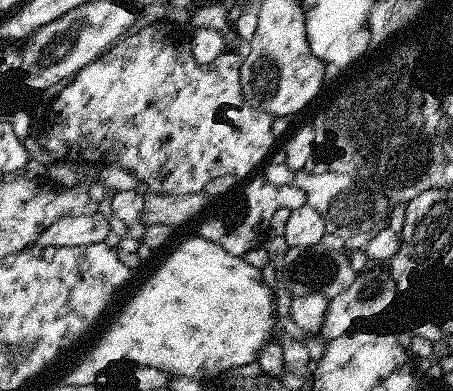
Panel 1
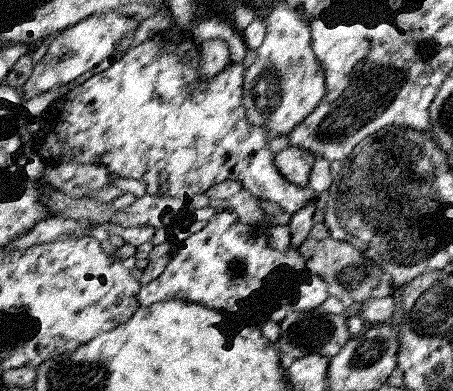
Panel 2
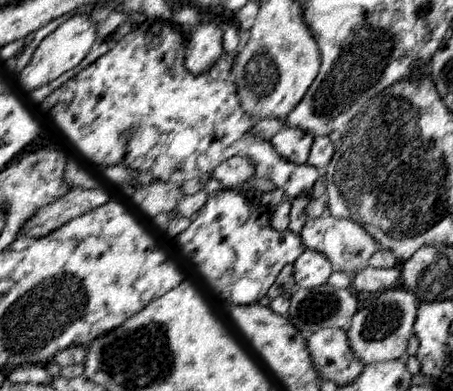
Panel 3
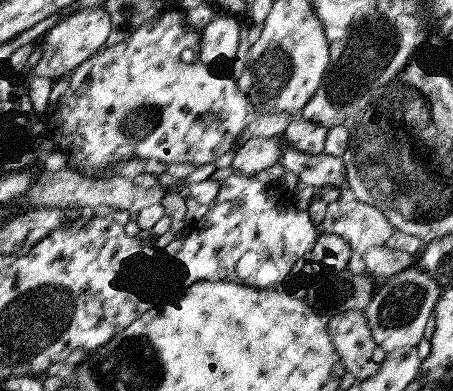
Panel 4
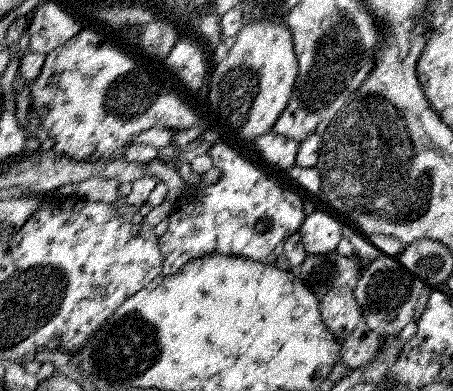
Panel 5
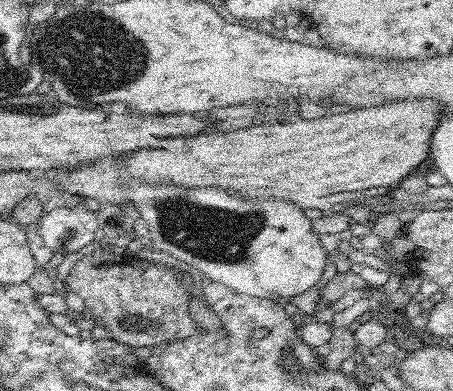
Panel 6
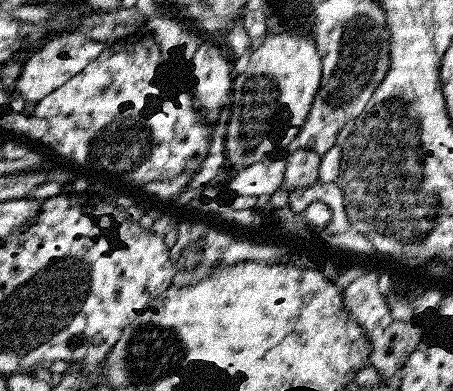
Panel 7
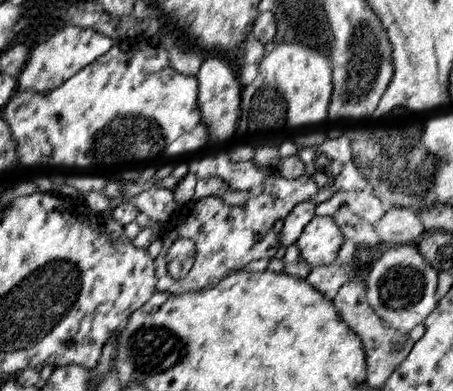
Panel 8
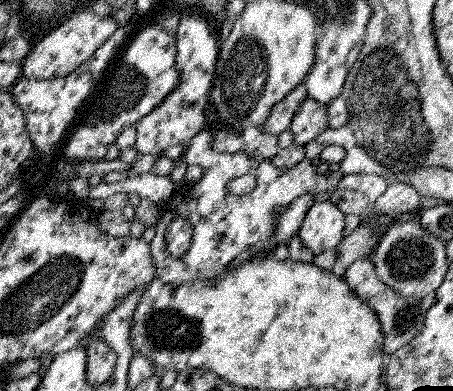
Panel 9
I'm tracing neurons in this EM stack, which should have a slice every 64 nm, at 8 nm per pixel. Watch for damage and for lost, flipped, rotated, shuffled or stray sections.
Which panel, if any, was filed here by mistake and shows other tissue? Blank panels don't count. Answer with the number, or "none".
6

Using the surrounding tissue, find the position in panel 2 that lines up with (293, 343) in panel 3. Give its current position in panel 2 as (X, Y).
(278, 365)

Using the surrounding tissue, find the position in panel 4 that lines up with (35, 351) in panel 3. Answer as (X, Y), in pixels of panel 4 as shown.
(23, 360)

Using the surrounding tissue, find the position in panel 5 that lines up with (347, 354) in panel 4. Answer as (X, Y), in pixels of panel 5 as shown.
(335, 338)

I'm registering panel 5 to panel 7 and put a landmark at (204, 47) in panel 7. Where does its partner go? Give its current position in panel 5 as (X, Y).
(176, 51)

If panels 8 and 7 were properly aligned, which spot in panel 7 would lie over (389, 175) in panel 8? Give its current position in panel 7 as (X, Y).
(382, 219)

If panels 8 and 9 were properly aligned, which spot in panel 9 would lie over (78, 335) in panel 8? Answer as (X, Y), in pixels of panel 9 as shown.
(83, 321)

